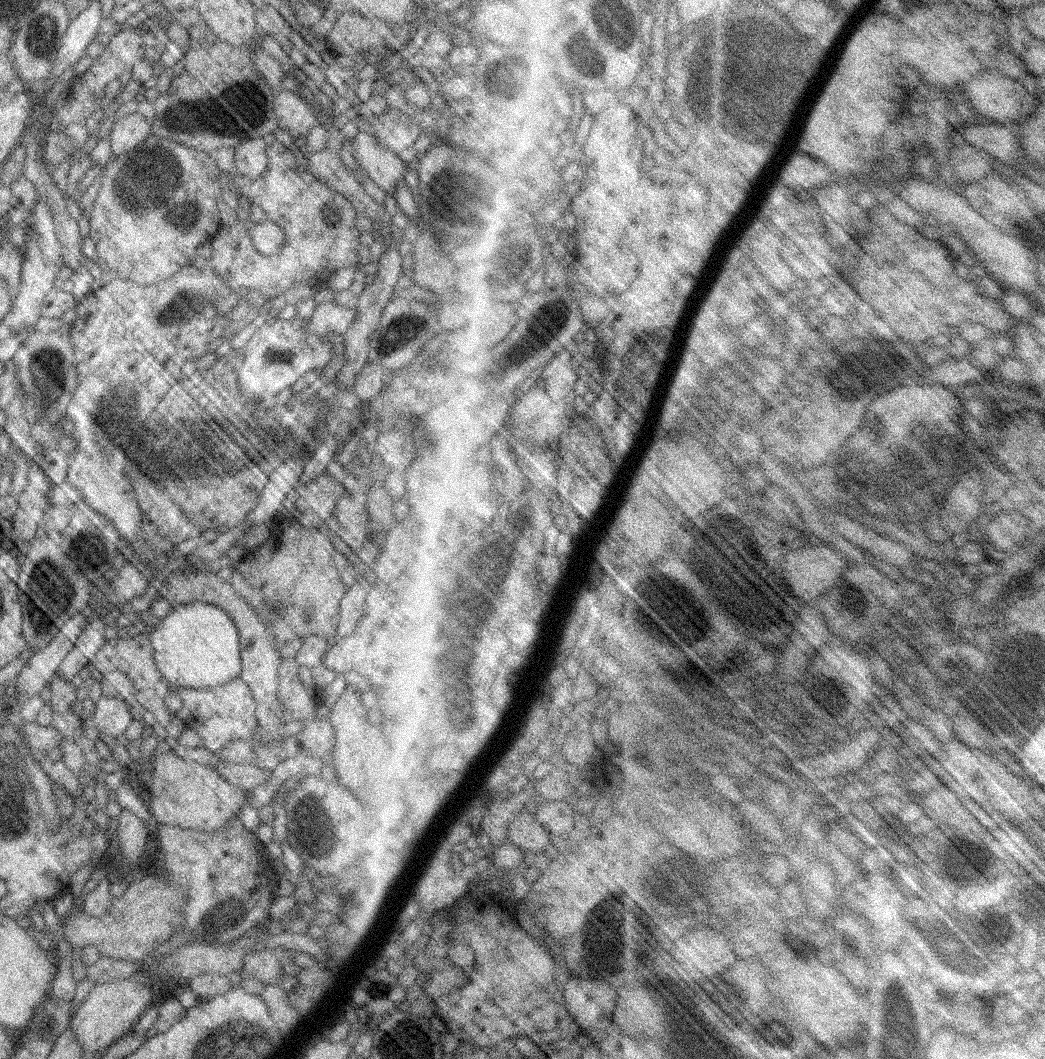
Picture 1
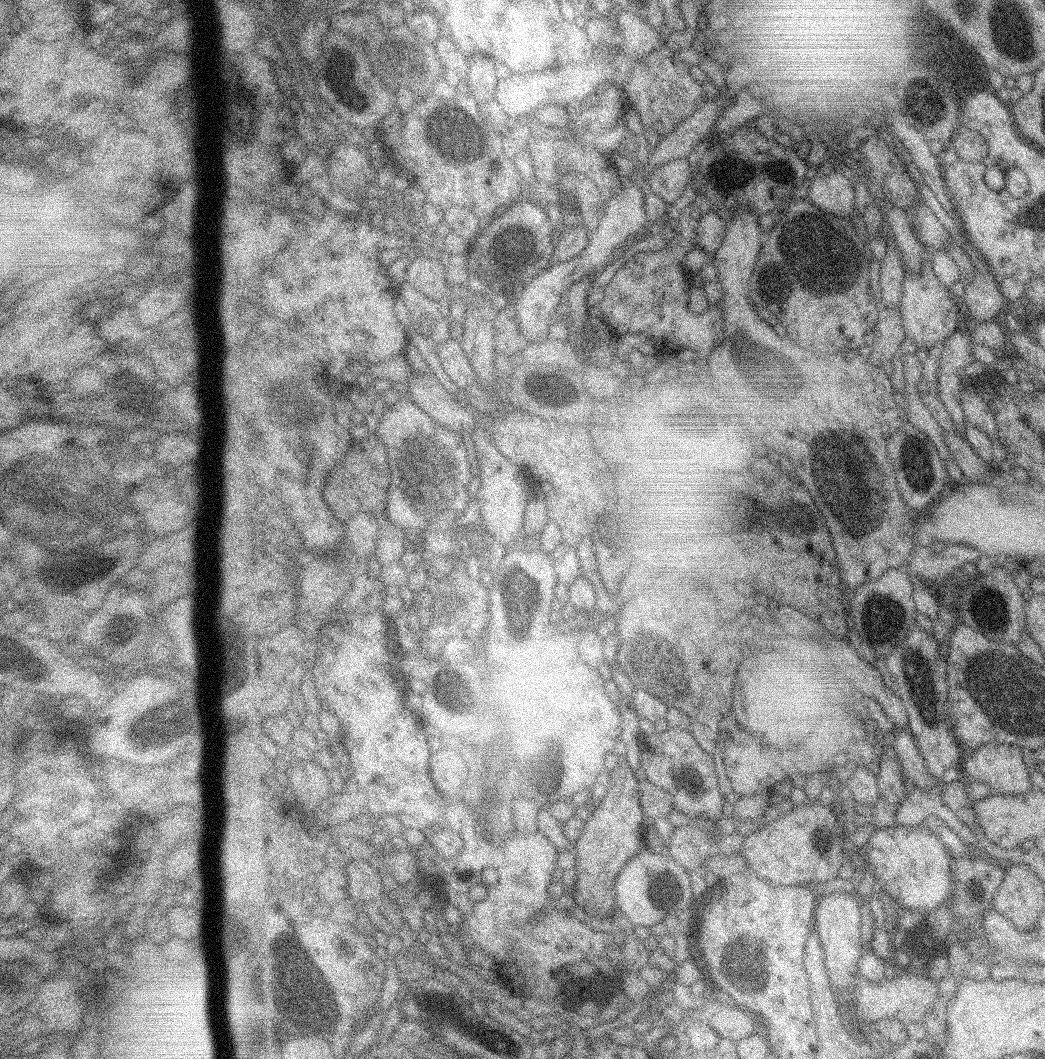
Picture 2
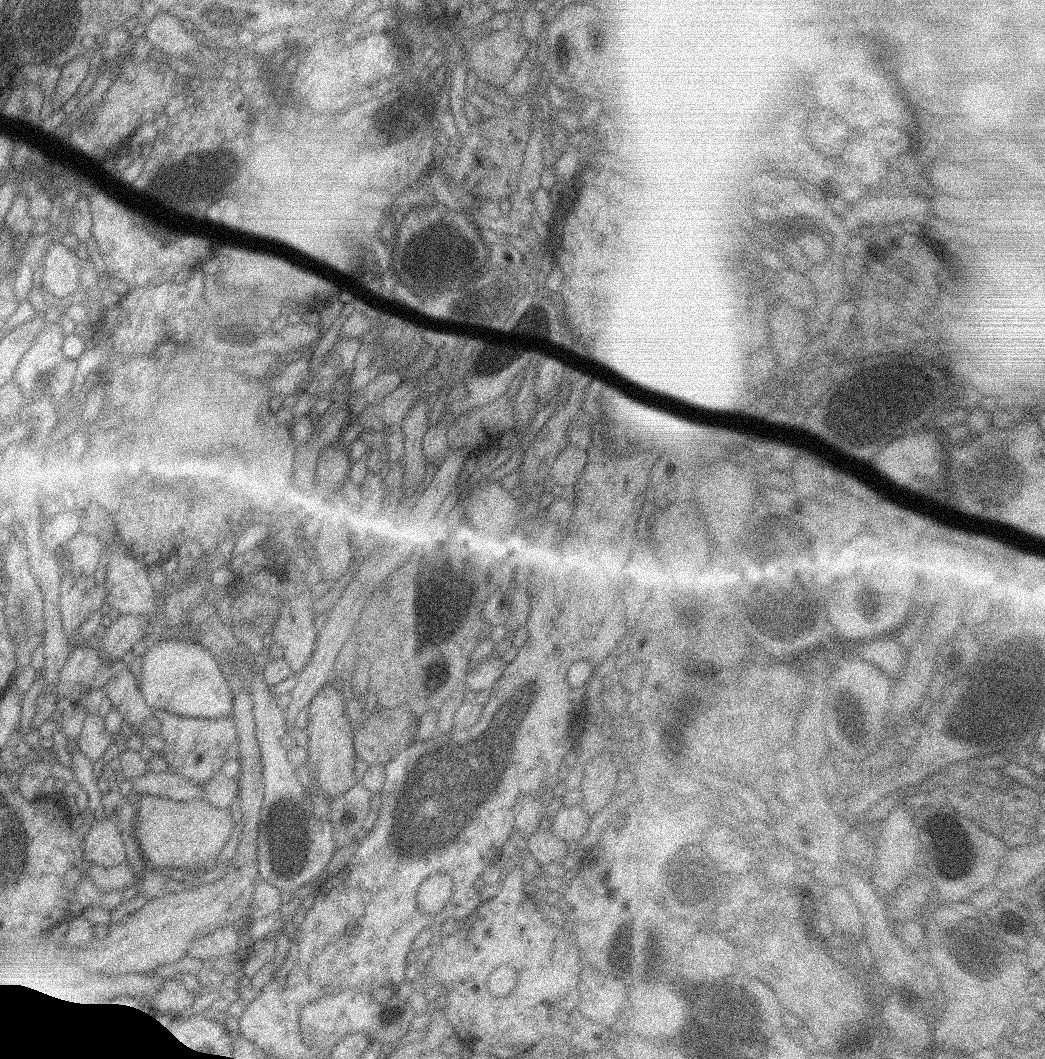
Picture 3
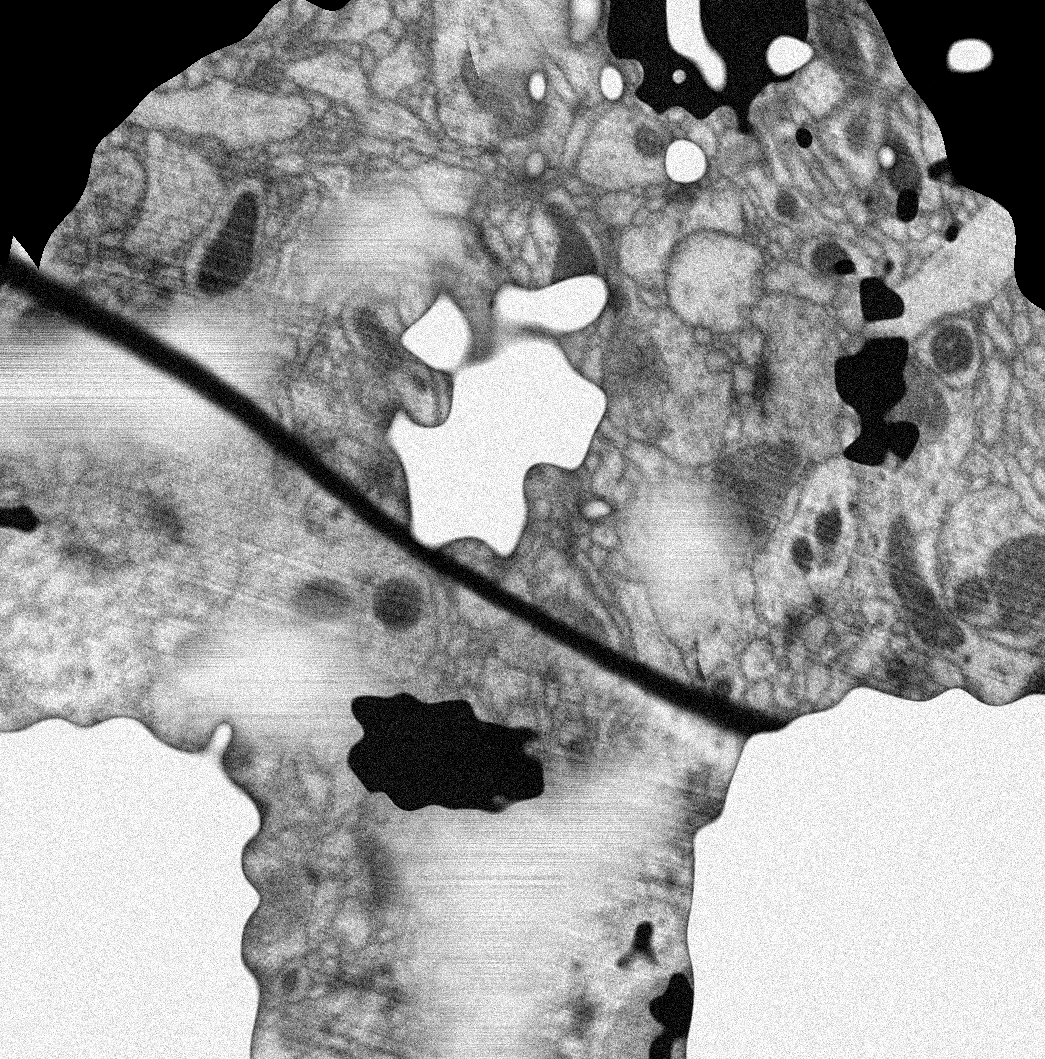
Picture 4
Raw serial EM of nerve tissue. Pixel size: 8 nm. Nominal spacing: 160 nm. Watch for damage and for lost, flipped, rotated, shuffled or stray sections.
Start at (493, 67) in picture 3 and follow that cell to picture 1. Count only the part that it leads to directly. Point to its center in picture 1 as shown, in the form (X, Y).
(498, 22)

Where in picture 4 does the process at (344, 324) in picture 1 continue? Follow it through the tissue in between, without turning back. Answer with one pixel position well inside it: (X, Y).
(757, 661)

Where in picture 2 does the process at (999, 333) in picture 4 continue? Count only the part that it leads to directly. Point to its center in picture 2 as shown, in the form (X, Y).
(958, 352)

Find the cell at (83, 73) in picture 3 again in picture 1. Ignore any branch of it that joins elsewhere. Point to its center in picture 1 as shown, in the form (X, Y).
(81, 30)

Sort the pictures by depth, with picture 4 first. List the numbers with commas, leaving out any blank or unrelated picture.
4, 2, 1, 3

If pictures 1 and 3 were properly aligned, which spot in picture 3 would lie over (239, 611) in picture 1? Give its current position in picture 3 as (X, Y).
(209, 633)

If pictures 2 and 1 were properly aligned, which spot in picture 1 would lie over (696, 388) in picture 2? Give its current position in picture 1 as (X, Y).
(263, 322)

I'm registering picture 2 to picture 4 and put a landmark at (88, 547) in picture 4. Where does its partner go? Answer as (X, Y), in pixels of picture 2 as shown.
(152, 861)

